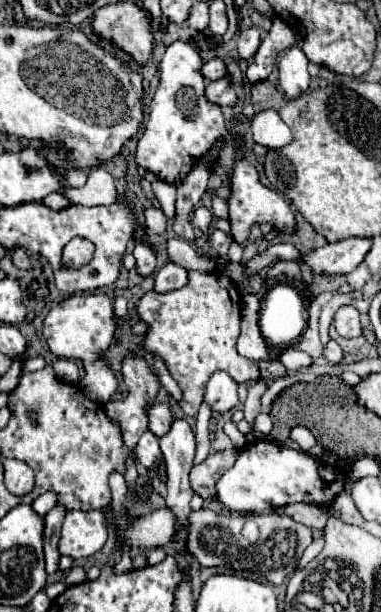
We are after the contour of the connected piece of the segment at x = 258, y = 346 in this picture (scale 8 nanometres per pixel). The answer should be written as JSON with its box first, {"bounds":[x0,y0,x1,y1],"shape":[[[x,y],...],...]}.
{"bounds":[237,295,269,361],"shape":[[[243,295],[243,311],[241,311],[243,319],[241,319],[241,337],[237,341],[237,351],[239,355],[249,357],[253,361],[263,361],[269,359],[269,353],[257,325],[257,313],[259,313],[259,297]]]}

